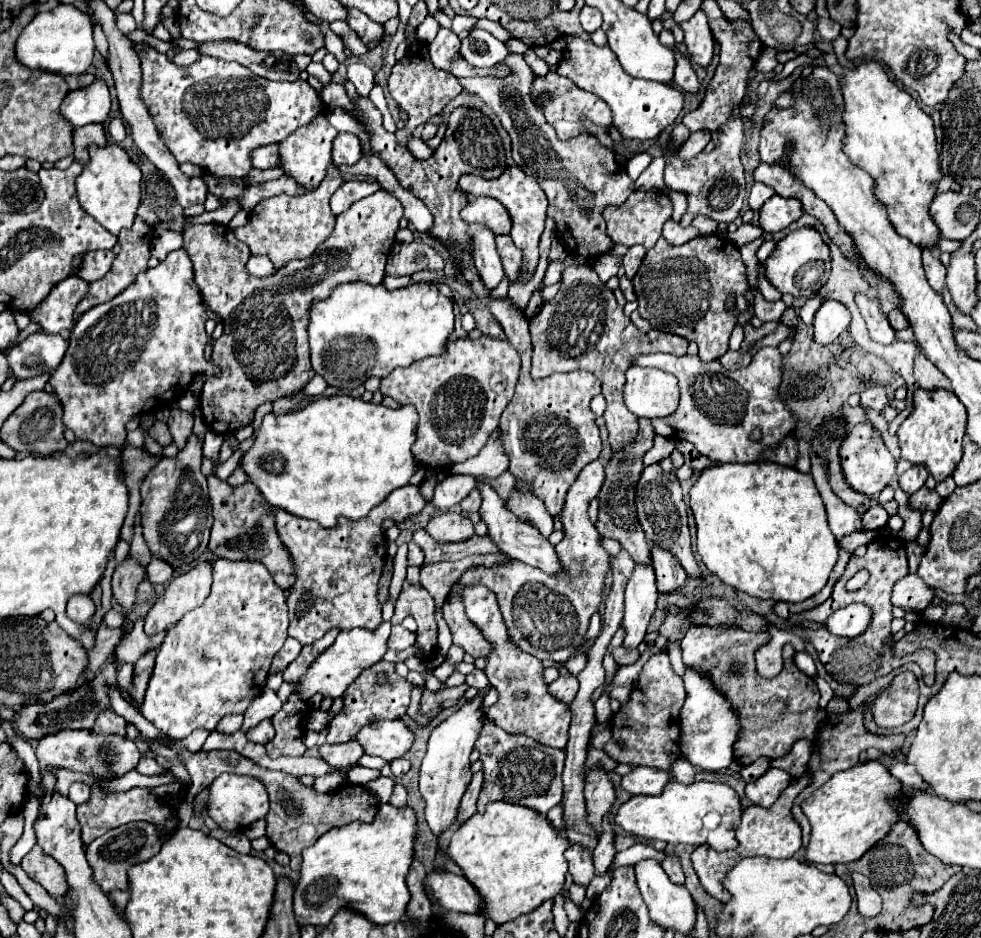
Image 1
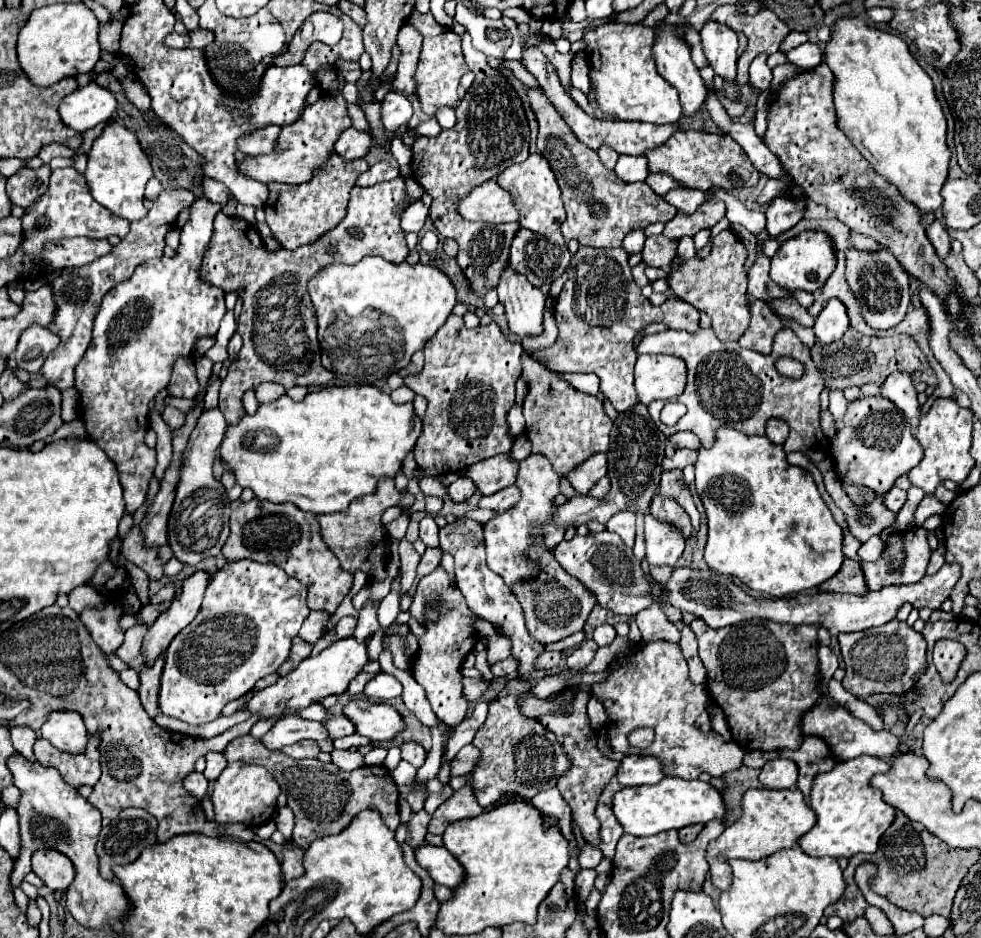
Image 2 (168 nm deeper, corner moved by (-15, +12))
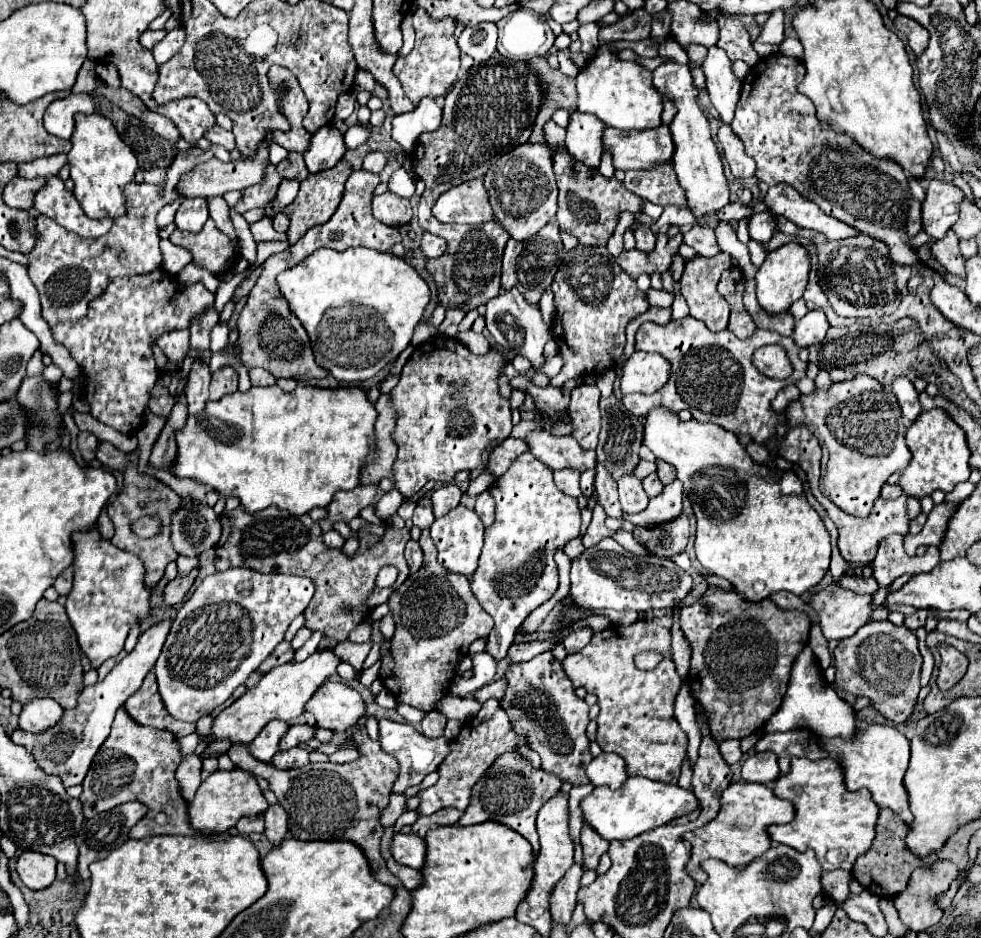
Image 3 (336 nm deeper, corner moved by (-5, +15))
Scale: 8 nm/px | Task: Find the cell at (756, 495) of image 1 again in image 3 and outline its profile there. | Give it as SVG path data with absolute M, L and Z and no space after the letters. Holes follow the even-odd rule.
M653 409L647 415L643 443L655 453L657 459L675 465L677 477L691 499L693 513L697 517L697 561L705 571L733 583L735 589L745 595L745 599L761 601L775 591L791 591L801 595L809 587L817 585L829 571L829 531L817 511L807 503L803 483L795 471L777 471L769 469L767 465L759 465L749 457L733 431L693 419L683 423L667 409Z

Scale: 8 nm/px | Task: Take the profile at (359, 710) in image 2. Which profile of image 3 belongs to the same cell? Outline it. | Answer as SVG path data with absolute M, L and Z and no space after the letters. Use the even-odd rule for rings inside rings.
M327 681L327 685L307 701L305 709L315 715L319 727L331 731L347 731L355 727L367 711L365 701L355 689L335 681Z

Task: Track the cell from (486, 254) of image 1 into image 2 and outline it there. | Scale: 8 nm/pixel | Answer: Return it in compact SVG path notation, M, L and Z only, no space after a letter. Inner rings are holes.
M511 266L505 268L497 292L499 302L505 306L507 326L513 334L525 338L543 332L543 292L527 284L523 274L517 274Z

